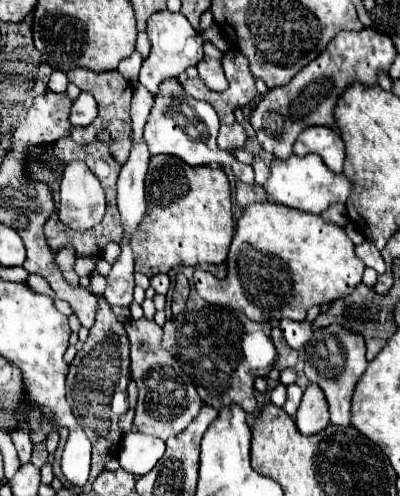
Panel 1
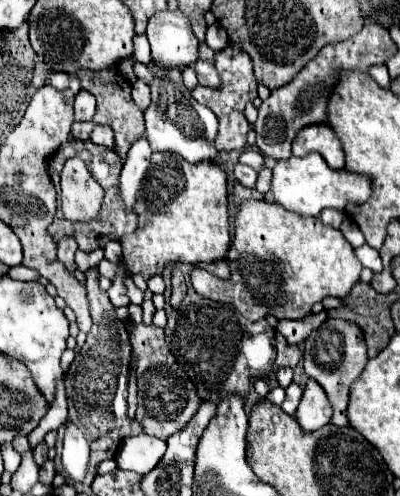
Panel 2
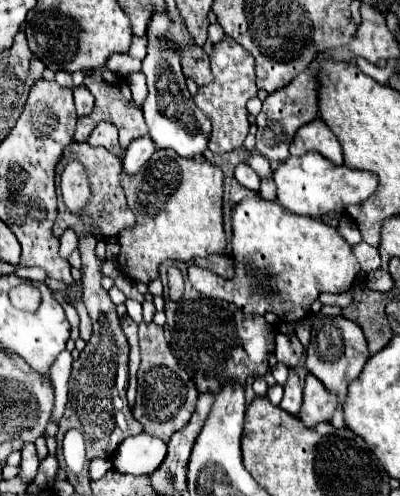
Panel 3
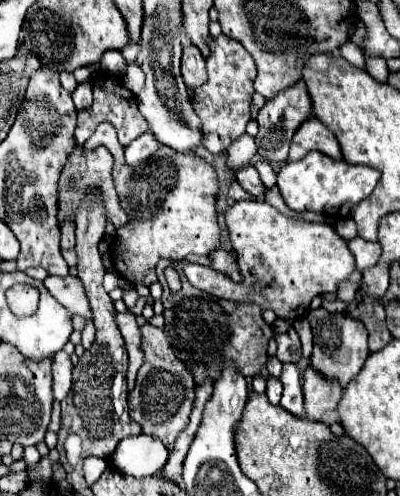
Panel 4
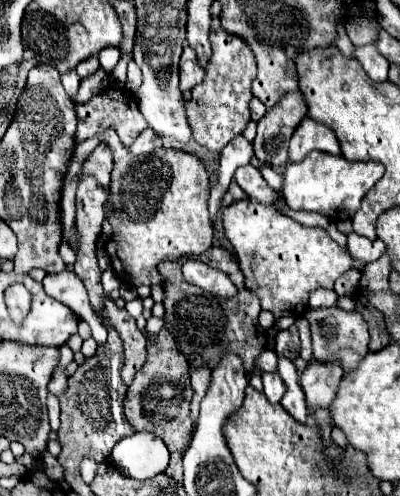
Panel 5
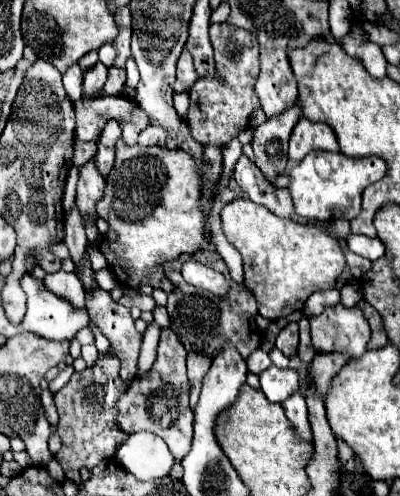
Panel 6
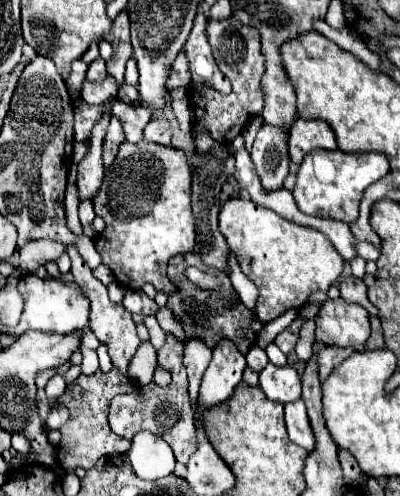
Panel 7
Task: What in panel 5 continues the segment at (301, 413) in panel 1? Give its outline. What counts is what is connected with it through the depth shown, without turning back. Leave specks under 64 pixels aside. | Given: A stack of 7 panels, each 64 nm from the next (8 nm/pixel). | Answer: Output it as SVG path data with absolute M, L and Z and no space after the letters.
M312 360L306 366L306 370L300 374L300 384L306 394L306 404L310 414L320 408L324 410L330 408L330 404L336 398L340 380L342 372L340 368L336 368L336 364L332 364L332 368L322 368L322 364L316 364L316 360Z

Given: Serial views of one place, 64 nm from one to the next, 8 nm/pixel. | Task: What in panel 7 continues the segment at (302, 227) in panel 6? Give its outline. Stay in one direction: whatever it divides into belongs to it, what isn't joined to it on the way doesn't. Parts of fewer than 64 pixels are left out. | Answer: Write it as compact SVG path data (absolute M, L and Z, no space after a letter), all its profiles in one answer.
M232 198L220 208L220 232L228 242L228 248L238 256L242 272L256 284L258 288L258 302L256 302L256 316L262 322L270 322L282 316L290 308L300 308L314 292L328 292L328 288L338 280L344 270L344 258L336 252L332 242L314 228L294 224L276 212L258 206L250 200Z

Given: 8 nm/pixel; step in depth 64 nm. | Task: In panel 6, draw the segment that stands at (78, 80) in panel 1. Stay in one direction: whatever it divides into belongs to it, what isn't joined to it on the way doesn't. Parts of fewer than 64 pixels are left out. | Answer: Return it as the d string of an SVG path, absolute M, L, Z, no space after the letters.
M100 96L74 102L76 130L104 130L108 120L118 120L122 140L128 146L136 144L138 134L148 126L148 118L140 106L124 96Z

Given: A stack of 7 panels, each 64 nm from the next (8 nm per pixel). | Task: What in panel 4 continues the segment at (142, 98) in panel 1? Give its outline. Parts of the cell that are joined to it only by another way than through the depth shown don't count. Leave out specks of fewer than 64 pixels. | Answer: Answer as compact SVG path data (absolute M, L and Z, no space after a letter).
M130 64L126 76L124 76L124 84L128 84L128 90L132 90L134 94L140 94L144 88L144 72L140 72L140 66Z

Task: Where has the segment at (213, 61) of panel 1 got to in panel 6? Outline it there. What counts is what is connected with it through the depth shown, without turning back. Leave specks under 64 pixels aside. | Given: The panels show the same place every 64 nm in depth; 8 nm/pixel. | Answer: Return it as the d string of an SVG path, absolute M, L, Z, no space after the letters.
M184 50L180 54L180 60L178 60L174 88L176 88L176 92L188 92L194 86L196 80L198 80L198 74L196 74L196 68L194 68L194 62L192 62L192 54Z

